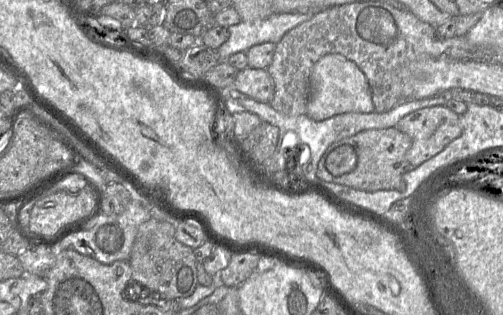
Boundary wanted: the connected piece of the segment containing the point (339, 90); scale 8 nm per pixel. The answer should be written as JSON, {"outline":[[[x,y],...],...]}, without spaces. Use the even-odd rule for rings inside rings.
{"outline":[[[337,53],[327,54],[320,58],[311,70],[306,115],[312,120],[323,121],[349,112],[375,112],[367,78],[356,63],[345,56]]]}

